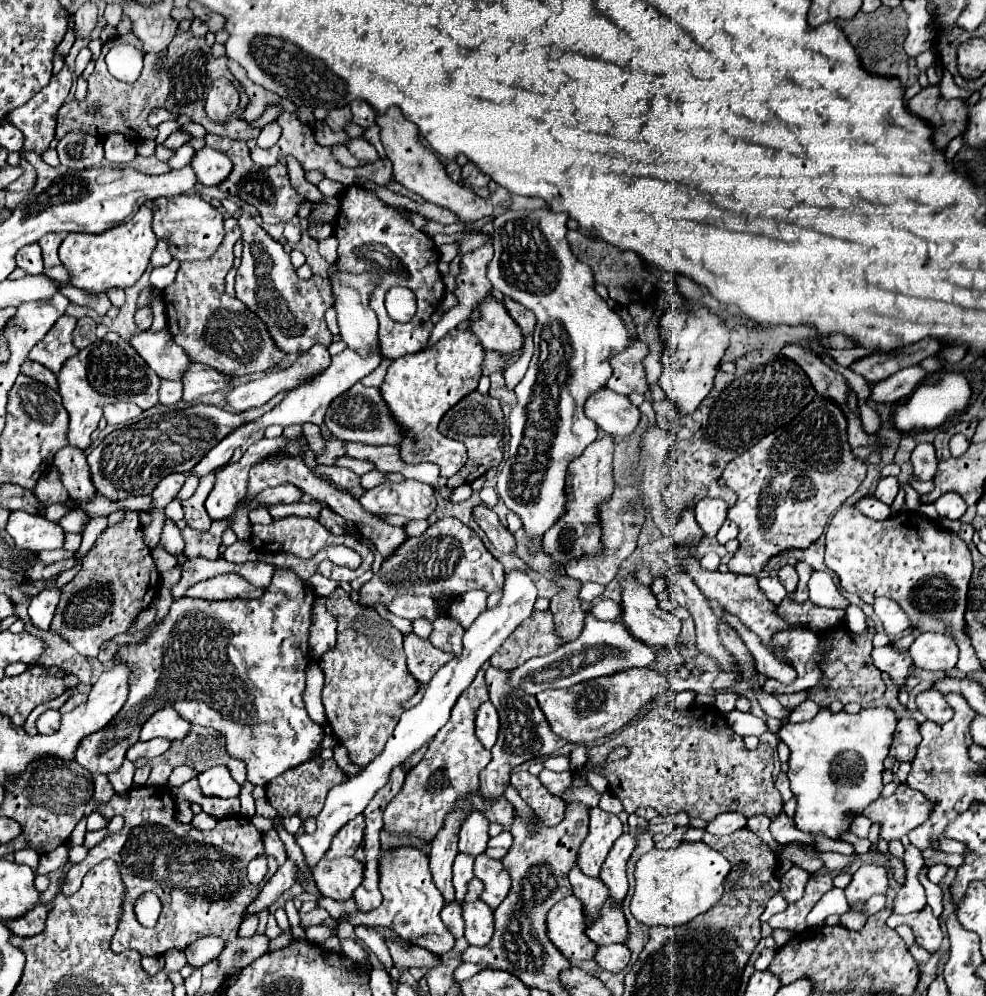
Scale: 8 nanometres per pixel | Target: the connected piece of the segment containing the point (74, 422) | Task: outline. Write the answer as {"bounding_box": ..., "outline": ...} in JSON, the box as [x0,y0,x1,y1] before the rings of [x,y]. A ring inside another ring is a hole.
{"bounding_box":[58,333,160,451],"outline":[[[108,333],[106,339],[94,341],[82,349],[76,357],[68,359],[58,373],[58,391],[64,399],[64,407],[70,415],[68,443],[86,451],[92,445],[92,431],[102,419],[102,407],[116,401],[136,403],[140,409],[150,409],[158,403],[160,377],[146,367],[146,361],[134,351],[134,347],[116,333]]]}

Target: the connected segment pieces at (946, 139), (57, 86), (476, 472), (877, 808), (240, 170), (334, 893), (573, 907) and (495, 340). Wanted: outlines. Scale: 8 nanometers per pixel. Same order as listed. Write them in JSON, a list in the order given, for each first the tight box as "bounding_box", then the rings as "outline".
[{"bounding_box":[906,85,968,149],"outline":[[[938,85],[922,89],[906,103],[906,109],[926,121],[934,129],[934,147],[944,149],[954,137],[958,137],[968,123],[968,105],[962,99],[944,101]]]},{"bounding_box":[4,65,72,153],"outline":[[[64,65],[56,75],[52,75],[52,81],[40,93],[36,93],[24,107],[18,107],[18,109],[10,111],[10,115],[4,117],[4,121],[8,121],[10,125],[18,127],[24,133],[24,149],[26,151],[44,153],[48,149],[50,141],[54,139],[58,109],[62,107],[62,103],[64,103],[68,91],[70,91],[70,87],[72,87],[72,71]]]},{"bounding_box":[438,391,506,489],"outline":[[[480,391],[468,393],[452,409],[448,409],[448,413],[440,421],[438,431],[442,431],[442,435],[446,435],[450,439],[462,441],[468,449],[466,465],[462,467],[462,471],[458,471],[454,477],[448,479],[448,487],[454,489],[454,487],[460,487],[460,485],[468,485],[468,483],[476,481],[478,477],[482,477],[488,469],[500,465],[504,429],[506,429],[506,421],[504,421],[502,407],[500,407],[498,399],[492,399],[490,395],[482,395]]]},{"bounding_box":[864,785,932,841],"outline":[[[898,785],[890,797],[880,797],[864,809],[864,815],[880,825],[880,837],[886,841],[908,835],[914,827],[924,823],[930,815],[932,803],[908,785]]]},{"bounding_box":[205,133,304,225],"outline":[[[207,133],[205,137],[206,145],[218,151],[228,151],[228,157],[234,163],[234,169],[230,173],[230,177],[220,185],[220,189],[226,195],[238,195],[240,199],[244,199],[246,203],[254,205],[260,211],[260,217],[264,223],[276,225],[276,223],[286,223],[292,217],[298,215],[300,205],[304,203],[304,197],[292,189],[290,179],[288,179],[288,167],[286,163],[276,163],[274,167],[258,167],[252,159],[250,159],[250,149],[246,147],[246,143],[233,143],[228,137],[221,137],[212,133]]]},{"bounding_box":[312,857,364,901],"outline":[[[354,857],[342,859],[322,859],[312,877],[316,881],[316,889],[322,897],[330,897],[334,901],[346,901],[352,897],[354,889],[364,879],[364,865]]]},{"bounding_box":[546,895,598,959],"outline":[[[574,895],[556,903],[546,915],[546,933],[566,959],[592,959],[598,945],[584,933],[582,903]]]},{"bounding_box":[470,295,524,357],"outline":[[[490,295],[478,305],[482,317],[472,321],[470,331],[480,339],[486,351],[498,351],[500,355],[508,357],[510,353],[522,349],[524,335],[522,329],[510,319],[508,311],[502,303],[494,301]]]}]

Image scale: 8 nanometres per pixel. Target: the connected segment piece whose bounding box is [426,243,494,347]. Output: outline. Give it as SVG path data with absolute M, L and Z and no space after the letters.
M492 243L482 245L480 249L468 253L460 261L460 275L456 277L456 297L458 305L444 313L444 317L434 325L430 341L426 347L432 347L436 341L440 341L448 331L452 331L458 323L468 321L470 311L490 293L490 281L486 279L486 267L494 255Z

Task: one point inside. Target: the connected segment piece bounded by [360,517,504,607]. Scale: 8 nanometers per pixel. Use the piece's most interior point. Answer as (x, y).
(449, 558)

